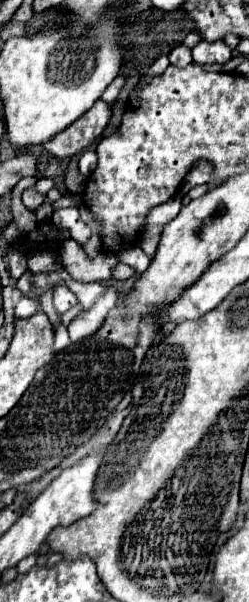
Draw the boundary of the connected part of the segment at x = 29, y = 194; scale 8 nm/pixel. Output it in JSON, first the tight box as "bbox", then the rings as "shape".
{"bbox":[22,185,46,209],"shape":[[[32,185],[32,187],[26,187],[26,189],[22,191],[22,203],[24,203],[28,209],[38,207],[44,199],[46,199],[46,195],[44,195],[44,193],[38,193],[38,191],[34,189],[34,185]]]}

